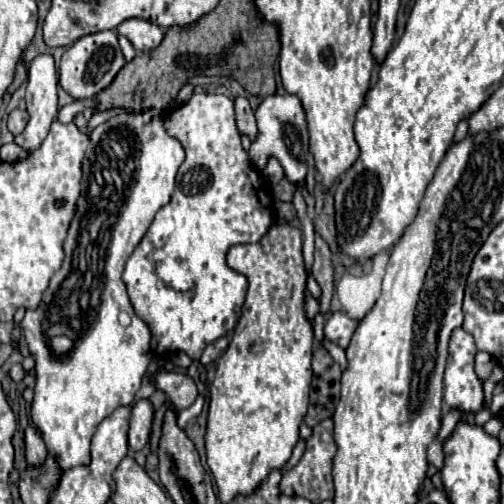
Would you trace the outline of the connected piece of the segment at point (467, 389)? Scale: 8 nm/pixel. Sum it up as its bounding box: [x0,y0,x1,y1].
[444,327,486,413]

